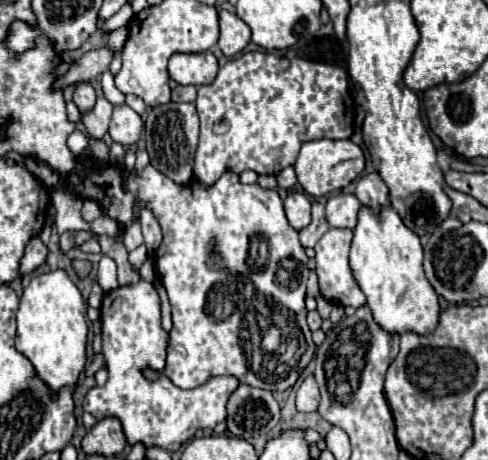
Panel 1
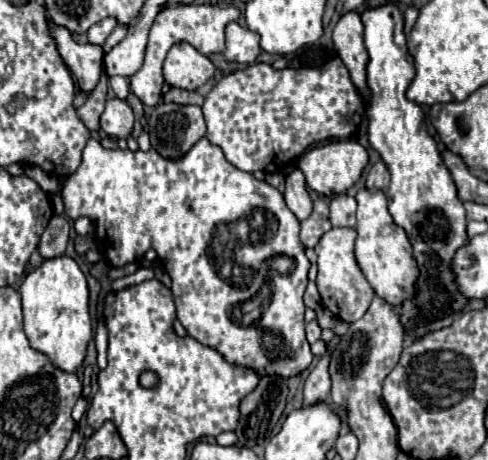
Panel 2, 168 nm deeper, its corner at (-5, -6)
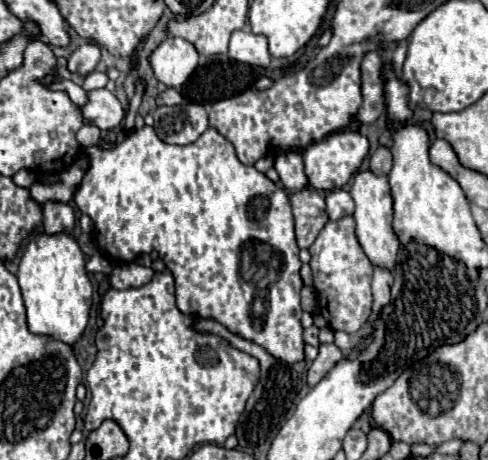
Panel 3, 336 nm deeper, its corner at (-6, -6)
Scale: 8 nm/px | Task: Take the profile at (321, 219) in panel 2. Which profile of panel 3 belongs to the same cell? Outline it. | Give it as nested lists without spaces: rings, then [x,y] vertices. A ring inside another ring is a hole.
[[[306,188],[290,196],[294,220],[296,220],[296,240],[300,248],[310,248],[328,222],[326,202],[322,194],[314,188]]]

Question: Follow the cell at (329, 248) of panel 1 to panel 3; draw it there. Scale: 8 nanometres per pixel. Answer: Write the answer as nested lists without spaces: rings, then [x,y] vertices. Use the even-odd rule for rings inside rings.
[[[344,216],[336,222],[328,222],[308,250],[312,254],[310,268],[312,268],[314,288],[318,292],[318,304],[322,316],[330,322],[332,330],[342,330],[352,336],[370,316],[370,308],[372,308],[370,284],[374,272],[374,266],[370,264],[370,260],[366,258],[366,254],[362,252],[356,240],[354,218]]]

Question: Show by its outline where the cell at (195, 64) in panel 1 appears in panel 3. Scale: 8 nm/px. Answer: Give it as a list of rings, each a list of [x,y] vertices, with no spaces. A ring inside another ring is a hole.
[[[166,38],[152,52],[150,62],[156,78],[168,88],[182,88],[198,68],[198,52],[184,38]]]

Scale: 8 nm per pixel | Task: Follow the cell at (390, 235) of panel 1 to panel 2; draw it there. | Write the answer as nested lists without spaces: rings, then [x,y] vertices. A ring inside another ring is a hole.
[[[361,188],[355,196],[357,200],[357,242],[355,242],[355,258],[377,292],[377,296],[383,296],[389,304],[399,308],[403,302],[403,296],[411,296],[411,288],[415,288],[415,276],[419,270],[415,268],[415,258],[411,256],[411,244],[407,240],[407,234],[403,228],[393,224],[391,214],[387,210],[387,198],[381,190],[367,190]]]

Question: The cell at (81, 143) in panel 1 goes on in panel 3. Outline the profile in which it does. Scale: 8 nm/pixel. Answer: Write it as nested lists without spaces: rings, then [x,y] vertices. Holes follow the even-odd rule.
[[[144,126],[110,150],[88,146],[86,154],[90,166],[74,194],[74,202],[82,214],[92,218],[96,242],[110,260],[131,263],[133,256],[136,259],[141,250],[147,251],[147,244],[152,244],[176,280],[176,306],[182,314],[196,320],[212,318],[232,334],[260,344],[286,364],[304,360],[304,328],[300,324],[302,262],[294,236],[292,206],[282,188],[254,166],[244,166],[236,158],[234,146],[214,128],[208,128],[194,144],[172,146],[162,142],[154,128]]]

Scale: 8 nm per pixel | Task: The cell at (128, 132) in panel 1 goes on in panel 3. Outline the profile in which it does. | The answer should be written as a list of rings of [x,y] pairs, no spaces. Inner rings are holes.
[[[106,88],[88,92],[88,104],[82,108],[84,122],[94,122],[100,130],[114,130],[124,120],[120,100]]]

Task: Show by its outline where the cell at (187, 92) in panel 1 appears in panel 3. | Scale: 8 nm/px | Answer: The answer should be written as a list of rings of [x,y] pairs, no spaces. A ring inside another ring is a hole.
[[[168,88],[166,92],[162,92],[160,96],[158,96],[158,100],[156,100],[160,106],[164,104],[164,106],[176,106],[176,104],[180,104],[182,102],[182,94],[178,92],[178,90],[174,90],[174,88]]]

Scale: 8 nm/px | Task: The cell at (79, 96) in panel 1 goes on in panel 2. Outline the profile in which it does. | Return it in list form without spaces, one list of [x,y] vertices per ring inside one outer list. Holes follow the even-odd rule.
[[[49,22],[49,34],[55,40],[63,62],[67,64],[71,74],[77,76],[79,88],[91,92],[91,88],[95,88],[95,80],[99,80],[101,74],[101,60],[103,60],[101,46],[91,48],[91,44],[77,44],[67,28],[57,26],[53,22]]]

